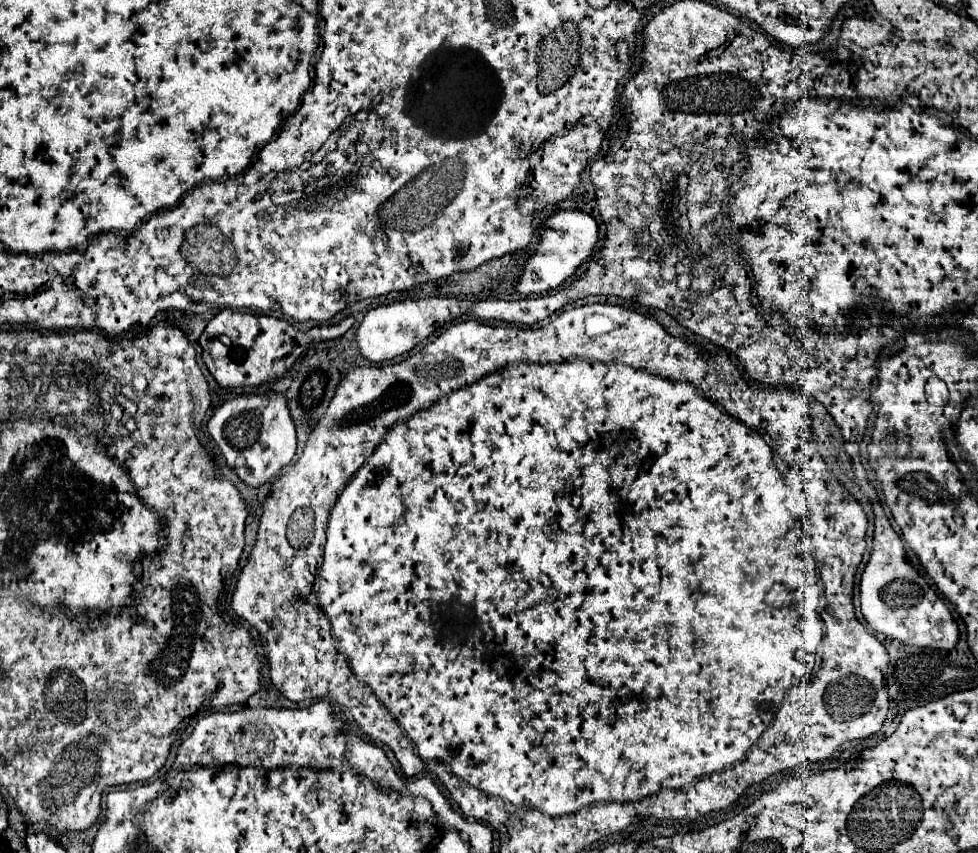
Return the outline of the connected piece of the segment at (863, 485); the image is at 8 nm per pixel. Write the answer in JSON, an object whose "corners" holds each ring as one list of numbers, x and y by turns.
{"corners":[[864,471,854,473,854,483,860,487,860,491,870,499,872,511,874,511,875,529,873,534,872,555,870,561,862,573,860,581,860,605,862,615,866,623,896,641,902,641,906,645,914,647,934,647,934,649,952,649,958,641,958,625,952,619,950,609,946,603,930,589,930,585,924,581,924,577,918,575,914,565,906,561,904,543,898,537,898,533,888,523,888,517,878,503,876,491,866,481]]}

